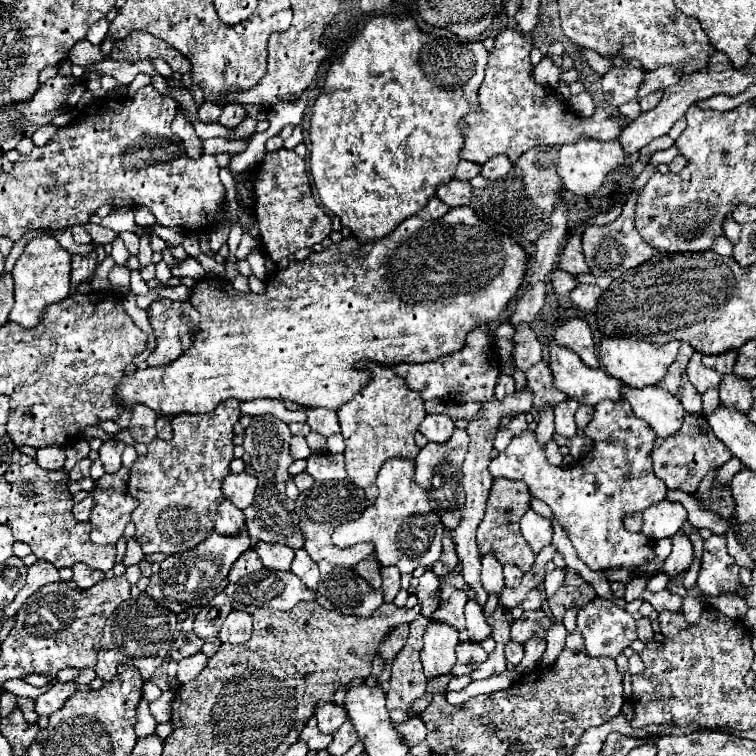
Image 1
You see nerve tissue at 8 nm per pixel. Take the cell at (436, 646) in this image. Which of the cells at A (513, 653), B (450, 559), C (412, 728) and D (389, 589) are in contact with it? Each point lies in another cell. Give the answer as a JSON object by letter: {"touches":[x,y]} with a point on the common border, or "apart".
{"A":"apart","B":"apart","C":"apart","D":"apart"}

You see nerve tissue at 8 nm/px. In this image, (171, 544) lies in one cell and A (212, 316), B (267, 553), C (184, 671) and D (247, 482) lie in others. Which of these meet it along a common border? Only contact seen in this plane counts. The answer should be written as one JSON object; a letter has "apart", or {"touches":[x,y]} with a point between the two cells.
{"A":{"touches":[208,413]},"B":"apart","C":"apart","D":{"touches":[221,485]}}

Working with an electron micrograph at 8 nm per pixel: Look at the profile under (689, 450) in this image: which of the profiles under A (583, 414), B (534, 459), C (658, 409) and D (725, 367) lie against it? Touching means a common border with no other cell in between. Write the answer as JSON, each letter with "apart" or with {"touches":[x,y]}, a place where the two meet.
{"A":"apart","B":{"touches":[652,465]},"C":{"touches":[676,431]},"D":"apart"}

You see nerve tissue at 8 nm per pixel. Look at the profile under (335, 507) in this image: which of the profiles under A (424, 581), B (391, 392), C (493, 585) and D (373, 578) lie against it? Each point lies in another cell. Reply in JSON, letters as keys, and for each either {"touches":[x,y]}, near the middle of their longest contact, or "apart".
{"A":"apart","B":{"touches":[359,487]},"C":"apart","D":{"touches":[363,559]}}

